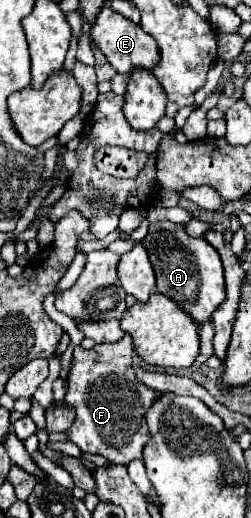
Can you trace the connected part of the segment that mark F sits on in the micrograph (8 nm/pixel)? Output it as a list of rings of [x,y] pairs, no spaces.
[[[124,335],[116,343],[94,345],[92,349],[76,345],[72,369],[68,373],[68,391],[64,403],[76,411],[76,419],[66,431],[68,441],[86,453],[106,457],[112,465],[128,465],[134,459],[142,459],[142,449],[150,441],[146,411],[162,395],[160,391],[154,391],[136,379],[132,357],[134,349],[130,335]]]

